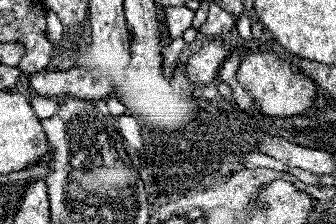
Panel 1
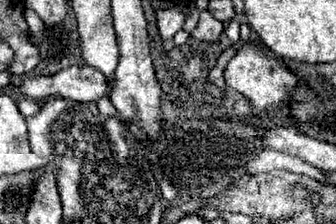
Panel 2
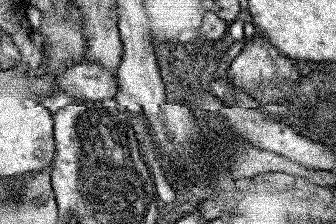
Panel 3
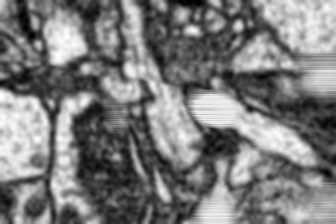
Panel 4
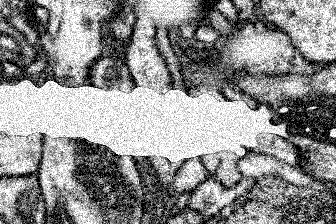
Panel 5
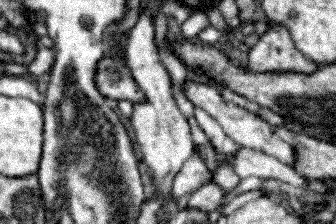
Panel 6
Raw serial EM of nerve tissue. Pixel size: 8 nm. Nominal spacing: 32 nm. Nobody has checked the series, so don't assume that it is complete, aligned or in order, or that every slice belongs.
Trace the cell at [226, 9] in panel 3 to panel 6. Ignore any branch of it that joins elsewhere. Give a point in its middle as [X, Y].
[245, 2]

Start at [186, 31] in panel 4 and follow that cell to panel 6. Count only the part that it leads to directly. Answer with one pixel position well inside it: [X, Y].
[210, 36]

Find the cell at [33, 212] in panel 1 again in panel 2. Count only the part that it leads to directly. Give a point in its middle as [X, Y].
[45, 216]

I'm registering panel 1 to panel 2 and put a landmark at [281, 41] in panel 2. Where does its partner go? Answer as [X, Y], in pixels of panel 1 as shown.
[295, 38]

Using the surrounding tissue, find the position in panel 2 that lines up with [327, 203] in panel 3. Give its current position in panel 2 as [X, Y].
[331, 201]

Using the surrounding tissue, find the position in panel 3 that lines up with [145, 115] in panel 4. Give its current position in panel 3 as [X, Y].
[144, 111]

